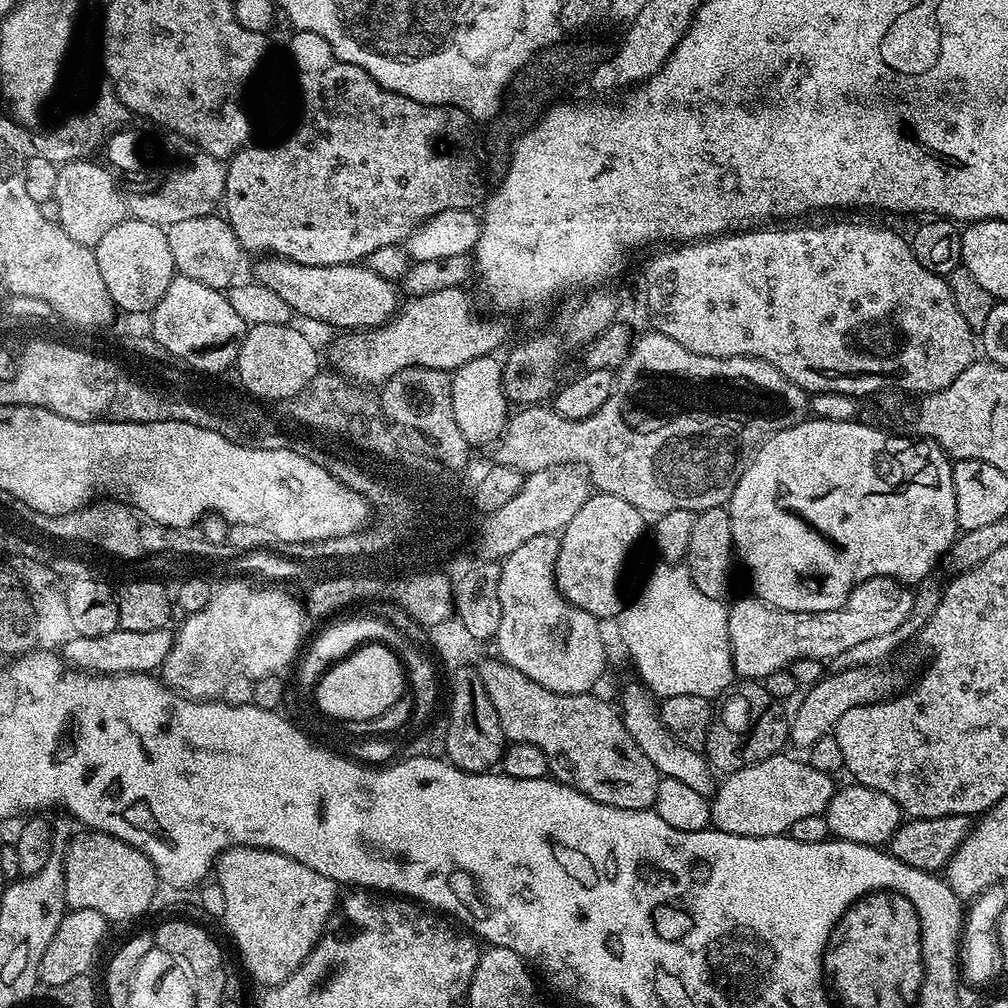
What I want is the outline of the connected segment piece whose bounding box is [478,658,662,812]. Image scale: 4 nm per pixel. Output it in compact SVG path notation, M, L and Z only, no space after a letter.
M499 658L482 661L478 664L478 671L482 686L486 686L486 694L490 694L490 703L498 714L505 741L538 746L538 750L542 750L542 754L546 754L548 759L551 779L559 780L560 783L586 794L586 798L606 806L642 812L655 805L656 787L662 779L660 772L654 762L650 762L650 758L646 758L642 750L638 750L634 738L630 738L626 730L623 715L613 705L612 709L602 697L592 692L567 696L554 690L546 690L546 686L534 682L534 678L526 678L522 670L514 670L514 666Z

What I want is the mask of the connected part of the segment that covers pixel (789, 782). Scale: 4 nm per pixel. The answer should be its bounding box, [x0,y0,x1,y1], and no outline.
[711,754,836,836]

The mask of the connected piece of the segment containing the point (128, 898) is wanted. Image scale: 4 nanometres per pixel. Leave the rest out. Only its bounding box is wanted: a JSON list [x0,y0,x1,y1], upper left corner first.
[64,831,160,922]

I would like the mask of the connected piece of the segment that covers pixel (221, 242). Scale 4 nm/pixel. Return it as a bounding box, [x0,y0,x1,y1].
[166,214,242,290]

